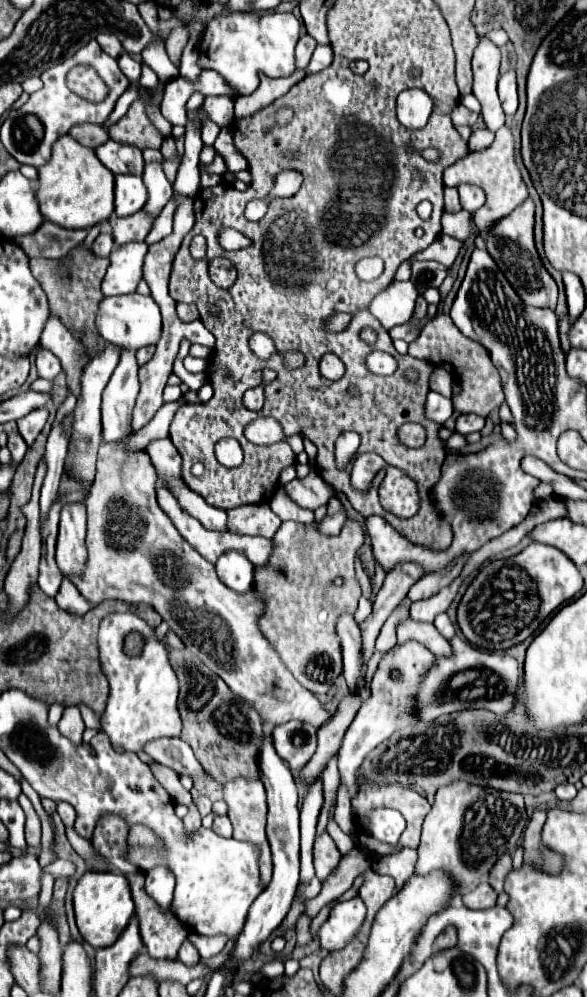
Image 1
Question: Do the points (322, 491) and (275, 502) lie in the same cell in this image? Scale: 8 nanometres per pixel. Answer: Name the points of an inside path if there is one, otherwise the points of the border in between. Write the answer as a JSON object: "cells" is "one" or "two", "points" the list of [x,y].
{"cells":"two","points":[[281,487],[283,492],[285,492],[285,496],[288,496],[294,503],[296,503],[297,506],[303,507],[304,509],[312,510],[314,512]]}

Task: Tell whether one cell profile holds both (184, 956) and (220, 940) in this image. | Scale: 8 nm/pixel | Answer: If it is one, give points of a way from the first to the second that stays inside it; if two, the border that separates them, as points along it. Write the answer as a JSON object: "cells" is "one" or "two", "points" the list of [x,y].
{"cells":"two","points":[[188,938],[196,946],[196,949],[198,949],[201,958]]}

